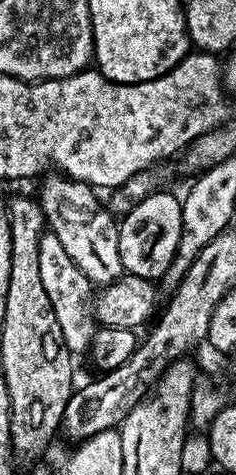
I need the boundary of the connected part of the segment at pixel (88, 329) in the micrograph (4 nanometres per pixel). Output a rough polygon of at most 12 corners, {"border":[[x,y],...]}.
{"border":[[46,231],[41,284],[72,355],[90,349],[97,323],[91,283]]}

